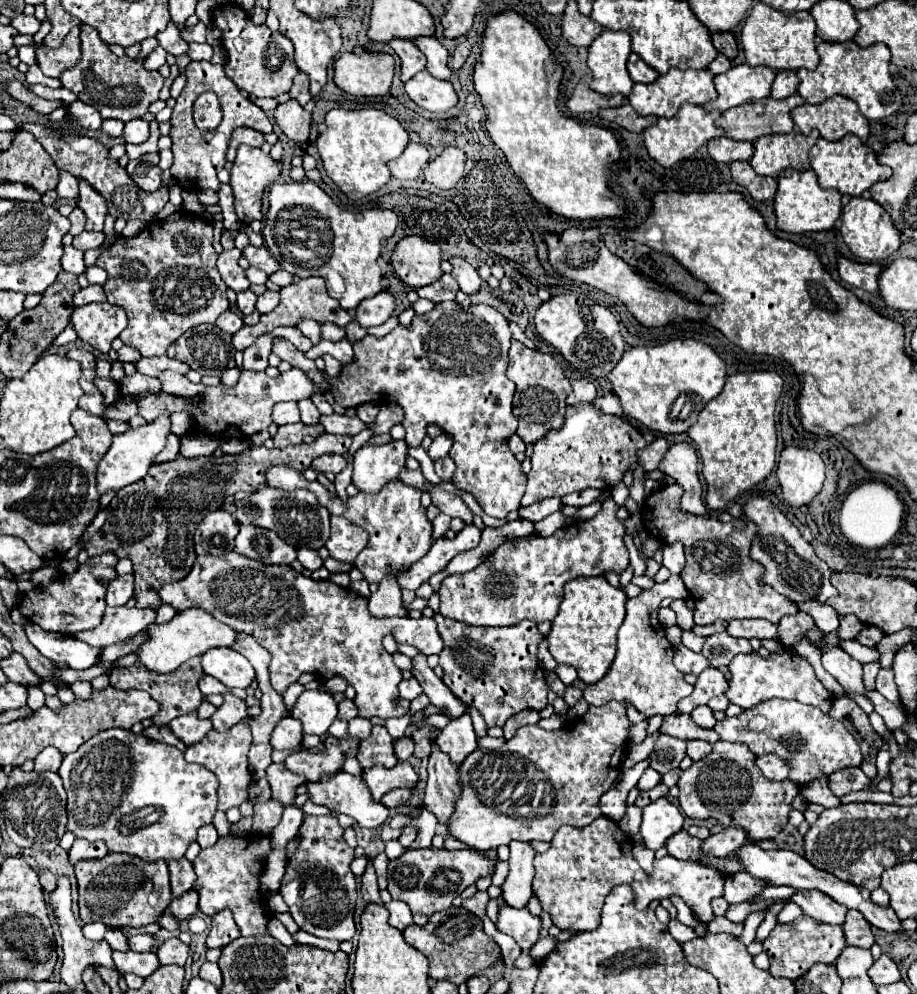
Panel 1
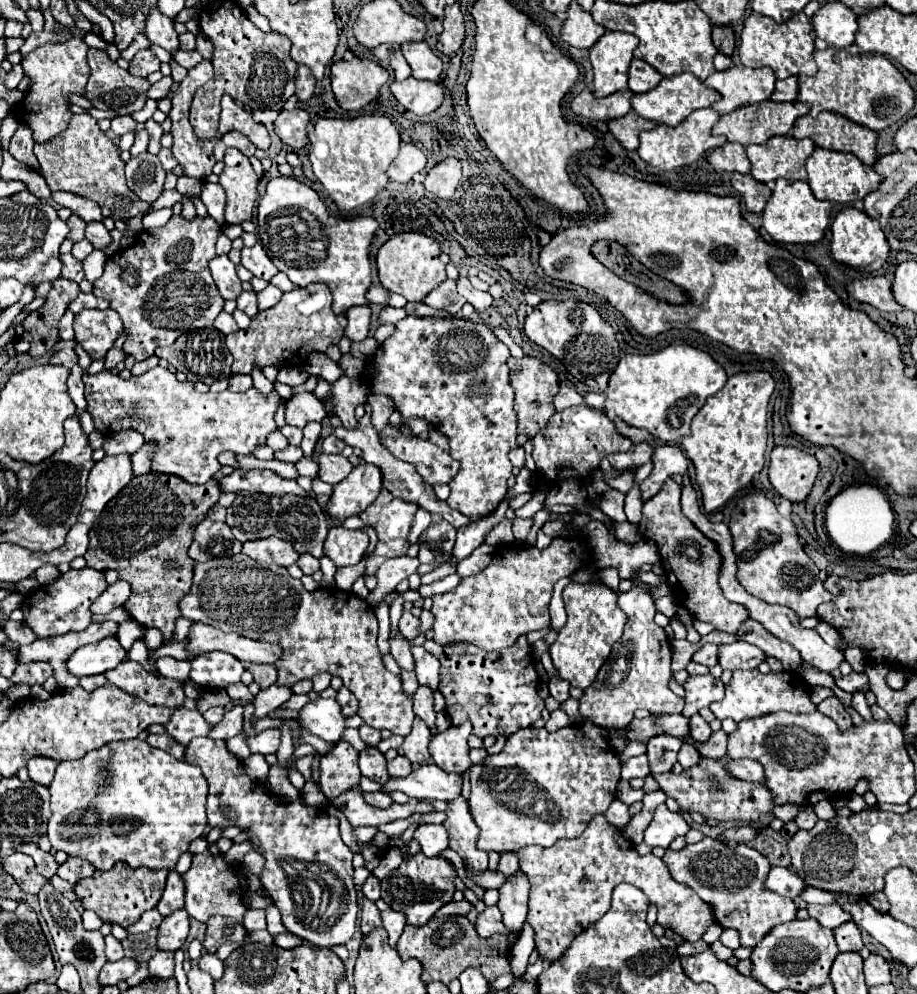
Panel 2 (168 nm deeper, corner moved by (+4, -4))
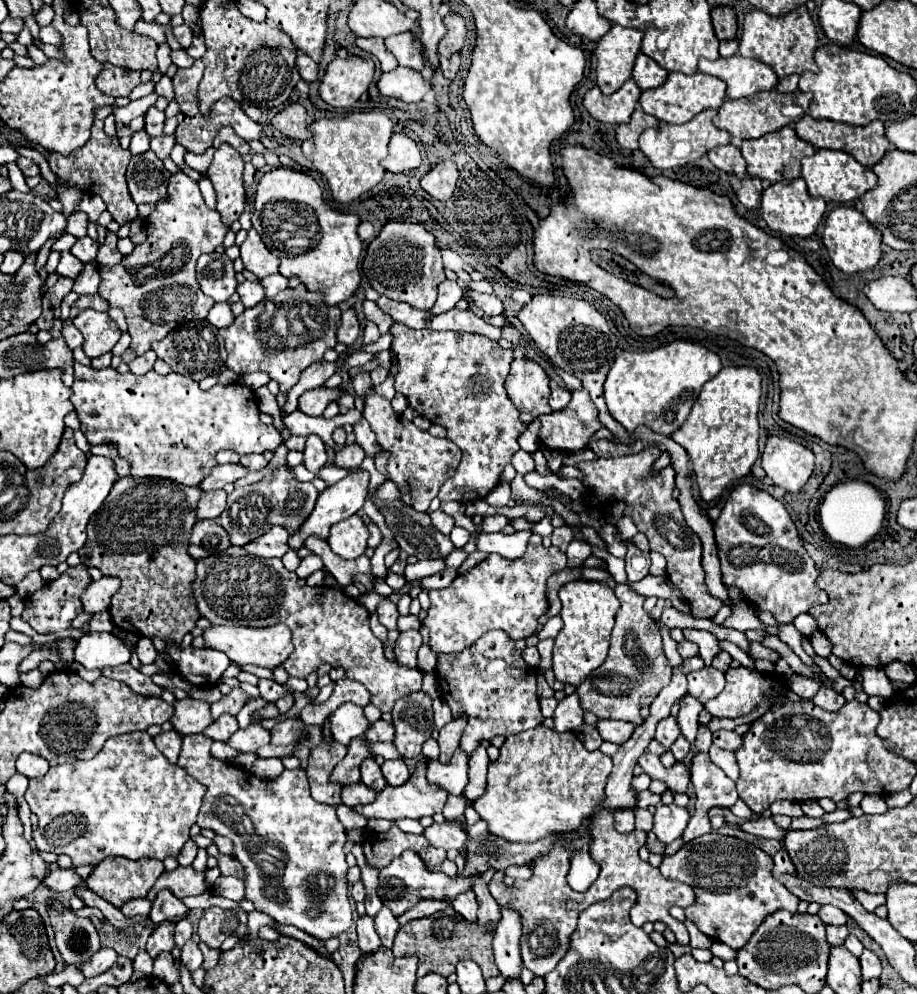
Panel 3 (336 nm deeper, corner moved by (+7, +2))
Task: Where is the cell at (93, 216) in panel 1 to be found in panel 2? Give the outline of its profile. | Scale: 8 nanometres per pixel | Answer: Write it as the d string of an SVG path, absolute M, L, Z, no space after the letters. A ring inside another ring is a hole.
M92 222L92 224L88 224L88 228L86 228L86 238L92 242L92 246L96 248L96 250L106 250L106 246L112 242L112 236L110 236L110 232L104 228L104 224L102 222Z

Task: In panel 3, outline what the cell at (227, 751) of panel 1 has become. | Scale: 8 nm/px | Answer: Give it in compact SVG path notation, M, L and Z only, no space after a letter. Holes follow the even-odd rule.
M189 734L183 738L183 748L179 756L179 766L189 770L197 780L207 786L203 806L197 818L199 828L211 828L221 836L227 836L235 844L235 858L247 870L247 900L255 904L259 912L269 914L281 924L297 926L299 930L311 934L313 938L325 942L349 930L353 922L353 912L349 904L349 882L347 882L347 862L343 844L347 840L345 828L341 826L337 812L329 804L315 802L309 794L309 782L305 770L283 770L275 780L259 780L249 770L243 770L231 762L219 760L211 754L213 740L205 734ZM333 876L333 882L327 880ZM321 886L327 886L327 894L321 894Z

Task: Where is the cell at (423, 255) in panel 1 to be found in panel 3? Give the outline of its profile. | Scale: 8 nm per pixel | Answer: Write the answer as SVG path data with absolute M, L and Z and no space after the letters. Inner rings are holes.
M391 220L383 226L379 236L369 244L367 258L363 260L363 272L371 286L391 300L413 304L415 308L429 310L437 298L437 284L445 280L441 252L435 244L435 236L421 224Z

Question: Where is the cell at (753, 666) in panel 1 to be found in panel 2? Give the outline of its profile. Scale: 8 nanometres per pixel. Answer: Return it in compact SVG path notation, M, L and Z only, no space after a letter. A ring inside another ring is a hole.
M736 670L730 684L726 686L726 696L720 702L712 702L710 706L712 714L718 720L732 718L734 722L742 722L746 718L758 718L764 714L772 712L814 712L816 706L810 702L810 688L802 678L792 678L790 672L770 672L770 674L760 674L758 670Z

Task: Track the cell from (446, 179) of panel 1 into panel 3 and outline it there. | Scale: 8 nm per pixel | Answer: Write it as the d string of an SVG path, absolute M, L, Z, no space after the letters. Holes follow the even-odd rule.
M451 160L441 162L421 178L421 188L437 200L447 200L455 190L457 178L459 178L457 166Z

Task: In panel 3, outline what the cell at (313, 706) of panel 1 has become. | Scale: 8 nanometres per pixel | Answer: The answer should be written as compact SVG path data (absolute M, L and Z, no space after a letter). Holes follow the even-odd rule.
M349 702L341 704L335 712L331 712L327 722L329 722L331 736L339 744L345 744L345 746L349 744L351 738L363 736L365 730L371 726L367 722L367 718L363 716L363 708L355 706L355 704L349 704Z

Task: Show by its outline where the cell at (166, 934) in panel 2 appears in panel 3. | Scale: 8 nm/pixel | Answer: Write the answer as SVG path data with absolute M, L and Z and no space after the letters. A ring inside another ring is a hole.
M165 920L161 924L157 924L157 928L151 932L149 940L147 940L147 952L155 958L159 952L171 952L175 948L175 940L173 940L173 930L175 930L175 922Z

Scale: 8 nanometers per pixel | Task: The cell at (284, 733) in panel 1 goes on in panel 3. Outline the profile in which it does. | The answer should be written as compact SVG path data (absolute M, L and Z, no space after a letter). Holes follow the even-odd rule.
M249 724L243 730L237 730L231 738L229 744L241 752L257 752L261 746L269 744L269 730L263 726Z

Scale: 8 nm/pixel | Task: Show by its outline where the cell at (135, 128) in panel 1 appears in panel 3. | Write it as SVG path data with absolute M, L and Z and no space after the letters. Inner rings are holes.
M139 130L133 134L131 138L131 146L129 146L131 154L141 154L141 152L147 152L149 150L149 134L145 130Z

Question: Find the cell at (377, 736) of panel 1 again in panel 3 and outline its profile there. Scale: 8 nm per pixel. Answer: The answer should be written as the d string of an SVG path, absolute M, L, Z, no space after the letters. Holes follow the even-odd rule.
M365 758L361 762L361 782L365 782L369 788L375 788L377 792L387 786L379 764L373 758Z

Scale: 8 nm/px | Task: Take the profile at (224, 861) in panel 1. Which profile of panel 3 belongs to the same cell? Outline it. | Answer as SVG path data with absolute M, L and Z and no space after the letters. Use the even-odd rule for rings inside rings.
M179 866L173 872L163 872L159 876L159 880L155 882L155 888L149 894L149 900L155 898L155 894L163 888L169 888L175 892L177 898L187 898L187 896L199 896L203 892L207 892L211 886L205 880L205 870L197 872L193 866Z

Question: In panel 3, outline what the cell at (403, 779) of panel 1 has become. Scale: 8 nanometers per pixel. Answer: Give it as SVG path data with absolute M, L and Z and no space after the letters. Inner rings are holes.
M457 750L449 764L429 760L427 782L441 786L449 794L463 794L463 788L467 786L467 762L469 756L463 750Z

